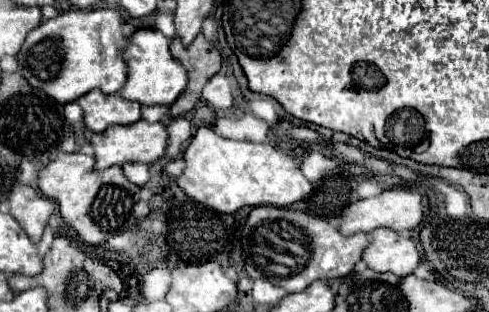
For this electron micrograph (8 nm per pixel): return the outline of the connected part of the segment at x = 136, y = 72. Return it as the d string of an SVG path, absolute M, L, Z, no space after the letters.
M139 28L129 36L125 48L125 64L127 64L127 82L121 88L121 96L127 100L135 100L139 104L163 104L171 106L177 96L187 86L185 68L171 56L169 40L153 28Z

